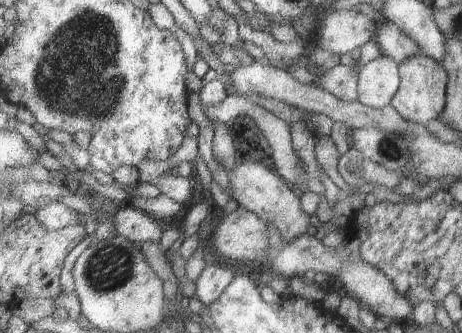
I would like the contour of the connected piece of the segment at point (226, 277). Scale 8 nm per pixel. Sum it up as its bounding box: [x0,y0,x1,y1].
[195,262,236,306]

